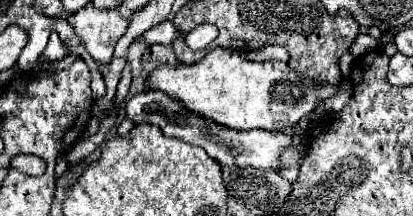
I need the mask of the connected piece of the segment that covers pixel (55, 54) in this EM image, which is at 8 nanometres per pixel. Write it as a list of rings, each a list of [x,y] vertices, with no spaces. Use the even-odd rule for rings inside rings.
[[[53,31],[49,37],[47,46],[42,54],[41,61],[54,62],[63,59],[69,54],[68,50],[63,47],[63,44],[56,31]]]

